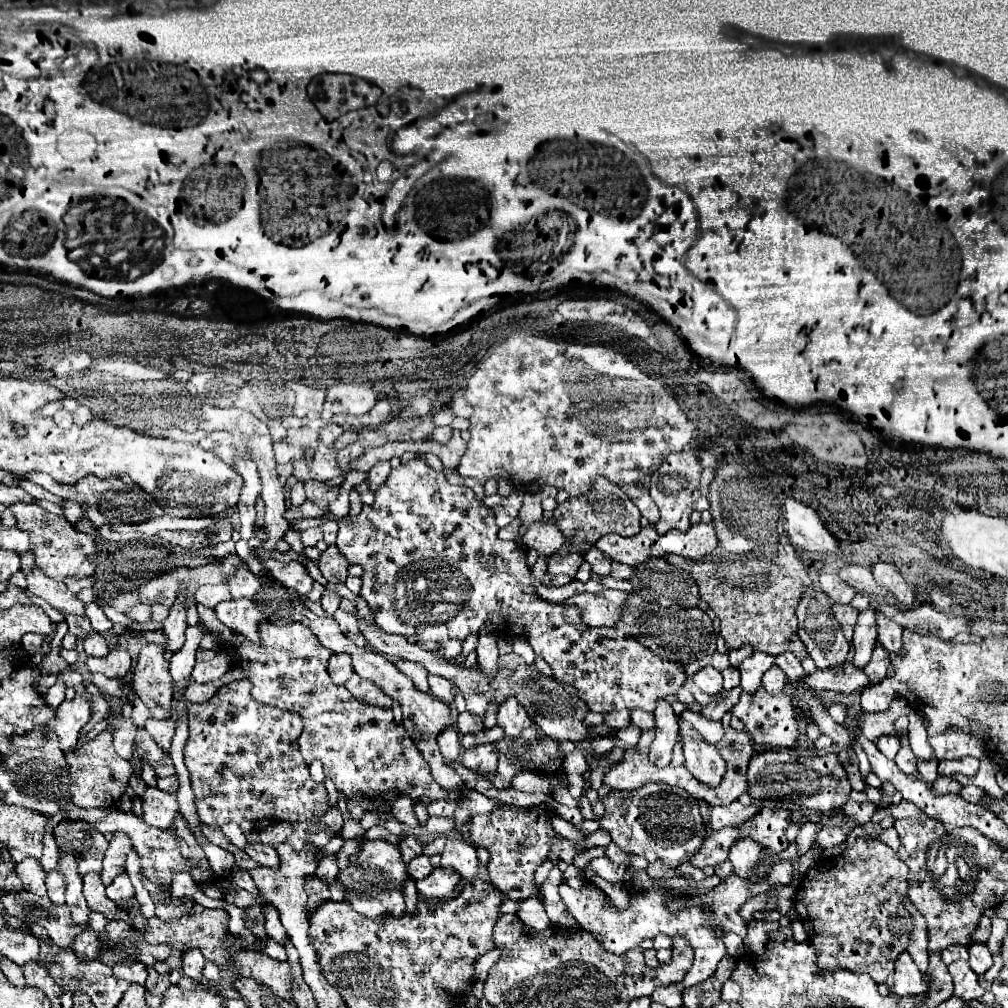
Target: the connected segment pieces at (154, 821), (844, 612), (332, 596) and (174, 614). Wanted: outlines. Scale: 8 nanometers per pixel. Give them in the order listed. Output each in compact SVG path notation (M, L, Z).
M145 786L141 802L143 802L143 820L149 826L161 830L167 830L169 822L173 822L173 818L179 814L175 794L167 794L157 786Z
M833 604L833 614L837 618L837 622L841 624L843 628L843 634L847 640L853 638L853 628L857 624L857 616L859 616L859 610L855 610L853 606L841 606L841 604Z
M325 590L323 598L321 598L321 606L323 606L323 610L325 610L325 614L327 614L327 616L333 616L333 612L339 608L339 602L341 602L339 594Z
M185 590L177 596L175 606L171 608L169 616L163 622L163 632L167 636L167 642L161 648L165 652L179 652L183 642L185 642L187 622L185 622L185 604L183 604L183 600L185 600Z

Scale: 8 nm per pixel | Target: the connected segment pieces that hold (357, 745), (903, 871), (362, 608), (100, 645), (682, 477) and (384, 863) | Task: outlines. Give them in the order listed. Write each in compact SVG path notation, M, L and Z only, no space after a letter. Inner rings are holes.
M261 622L259 632L259 642L235 634L235 640L223 648L231 656L231 666L245 672L245 678L253 686L251 694L257 702L277 706L303 718L299 750L307 764L319 760L327 778L331 778L337 790L349 800L355 794L379 798L387 792L407 794L413 802L421 802L423 796L431 800L447 798L447 790L437 786L433 780L429 764L421 758L413 738L409 738L403 724L393 720L391 708L359 702L345 686L331 682L327 674L331 650L321 646L321 642L309 634L307 626L301 626L299 622L287 626Z
M857 838L857 842L841 856L817 862L803 877L797 890L795 910L803 922L807 934L815 930L815 944L819 958L817 964L823 972L833 972L837 968L847 968L853 972L869 974L877 984L887 984L893 988L893 966L897 956L907 948L909 934L913 928L913 918L901 904L901 898L907 896L907 866L899 860L887 844L873 838Z
M357 596L357 614L361 616L361 620L365 620L367 624L375 624L375 614L371 612L371 608L369 608L369 604L361 598L361 596Z
M91 632L85 640L83 640L83 648L87 652L87 656L95 656L95 658L103 658L109 654L109 646L105 642L105 638L97 632Z
M679 452L679 454L669 454L665 456L661 468L653 474L651 478L651 498L659 506L661 518L655 524L655 530L659 534L669 532L669 526L685 532L689 530L689 514L693 512L693 502L699 498L699 474L701 474L701 464L695 458L693 452Z
M385 840L365 842L361 854L357 856L357 862L351 860L351 866L347 870L341 870L337 878L347 888L345 902L353 902L353 908L361 914L367 914L367 918L379 918L381 914L403 914L405 900L401 888L407 880L407 868L395 844L389 844Z

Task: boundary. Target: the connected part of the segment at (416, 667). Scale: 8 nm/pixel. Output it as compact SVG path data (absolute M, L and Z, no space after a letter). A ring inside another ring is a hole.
M399 660L399 662L395 662L395 666L397 666L403 674L407 674L407 676L413 680L413 684L417 686L417 690L421 690L421 692L427 692L427 690L429 690L429 682L427 682L429 672L427 672L421 664Z

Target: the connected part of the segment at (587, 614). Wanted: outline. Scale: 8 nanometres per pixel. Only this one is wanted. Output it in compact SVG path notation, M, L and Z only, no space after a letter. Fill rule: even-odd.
M601 590L599 594L583 592L579 596L567 598L567 606L579 606L583 610L583 624L587 626L613 626L621 614L621 606L627 592L621 590Z

